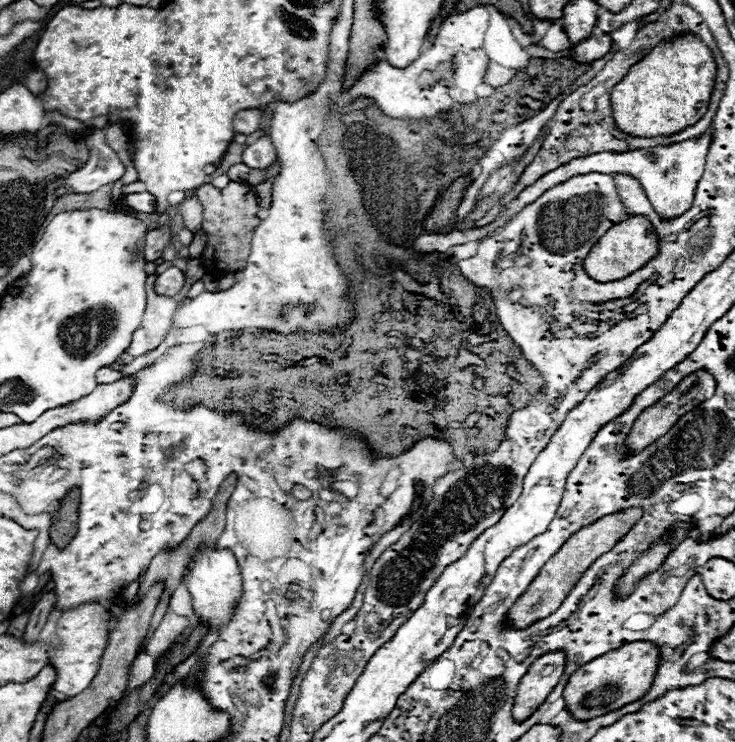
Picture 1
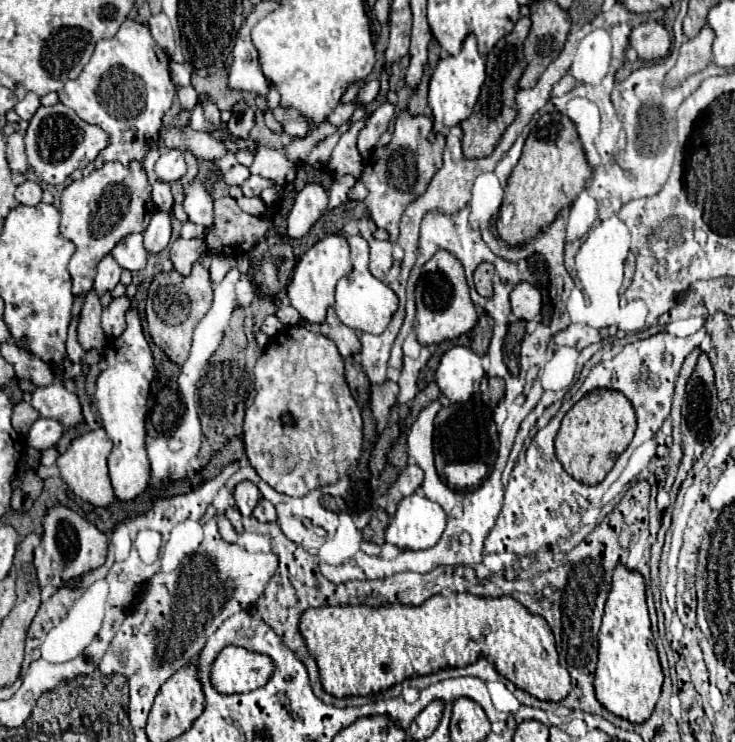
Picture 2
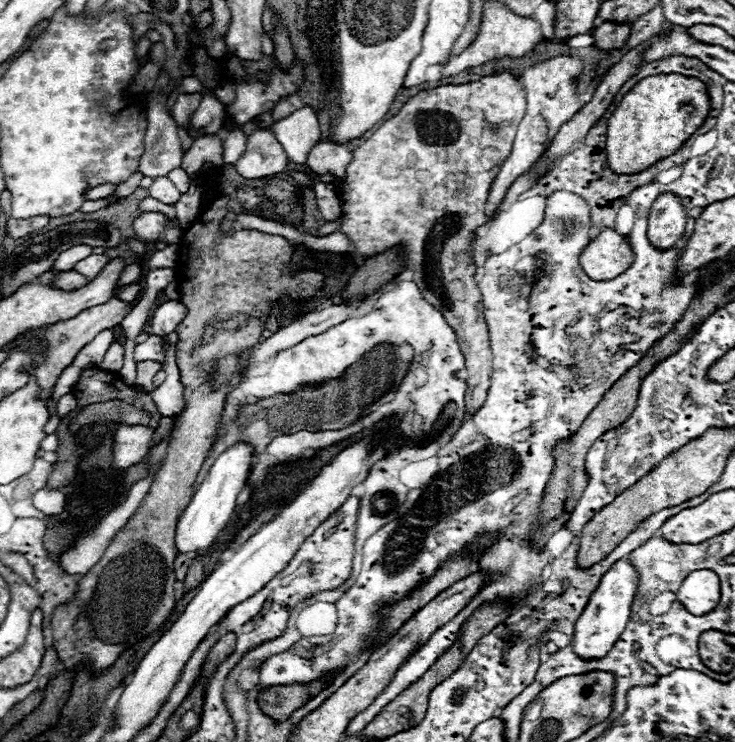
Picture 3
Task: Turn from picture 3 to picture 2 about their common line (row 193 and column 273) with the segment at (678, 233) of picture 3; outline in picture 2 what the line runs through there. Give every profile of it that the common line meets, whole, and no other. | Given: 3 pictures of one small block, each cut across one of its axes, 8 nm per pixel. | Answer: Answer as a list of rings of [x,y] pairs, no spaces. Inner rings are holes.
[[[226,646],[210,670],[210,682],[220,694],[252,692],[272,676],[272,660],[264,654],[250,652],[240,646]]]

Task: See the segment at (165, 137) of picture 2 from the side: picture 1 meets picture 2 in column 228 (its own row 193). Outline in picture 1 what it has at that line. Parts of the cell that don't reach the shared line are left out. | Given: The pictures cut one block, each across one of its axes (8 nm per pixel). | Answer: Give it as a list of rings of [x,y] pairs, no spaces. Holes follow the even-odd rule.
[[[140,192],[140,194],[130,194],[126,196],[126,204],[136,210],[136,212],[146,212],[146,214],[152,214],[154,212],[154,206],[156,206],[156,200],[150,192]]]

